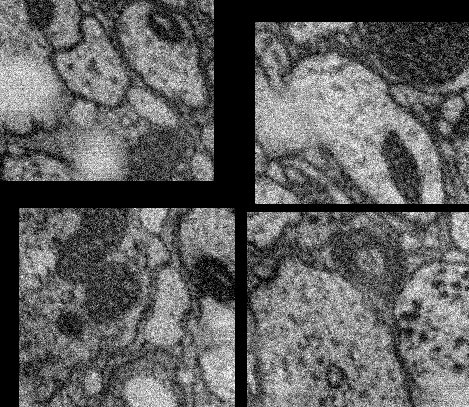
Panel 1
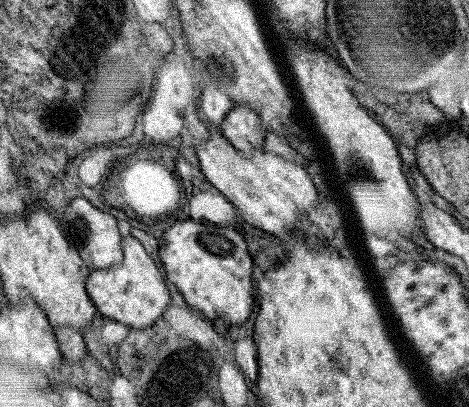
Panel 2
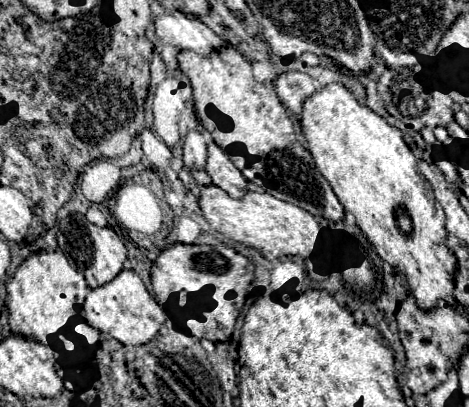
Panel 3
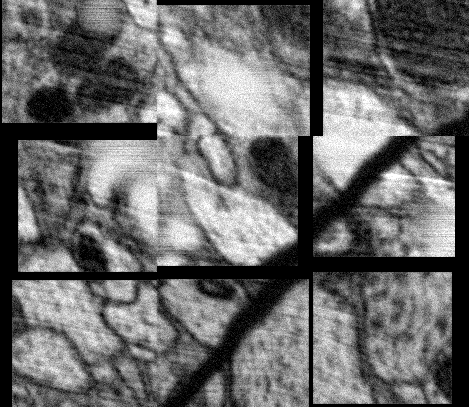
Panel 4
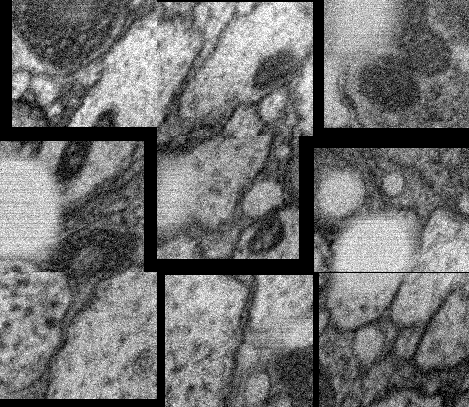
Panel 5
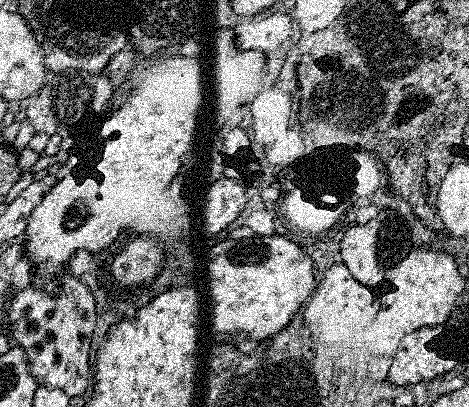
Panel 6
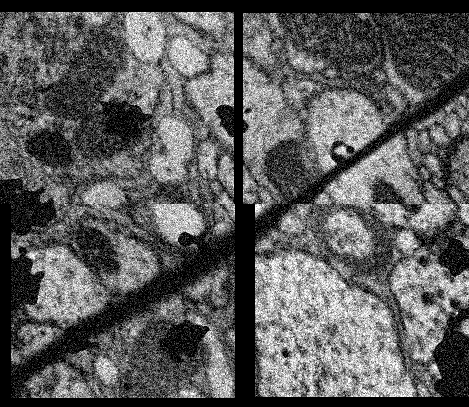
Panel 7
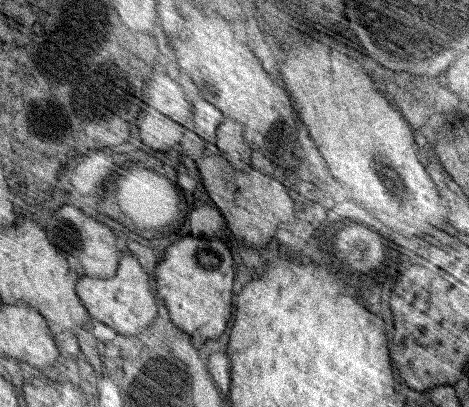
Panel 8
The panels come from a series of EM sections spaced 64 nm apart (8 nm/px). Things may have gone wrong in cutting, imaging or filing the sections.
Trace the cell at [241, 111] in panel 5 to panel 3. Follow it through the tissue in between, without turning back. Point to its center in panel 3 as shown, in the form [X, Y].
[227, 177]

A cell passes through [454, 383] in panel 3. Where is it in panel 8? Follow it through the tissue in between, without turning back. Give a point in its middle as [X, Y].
[446, 401]

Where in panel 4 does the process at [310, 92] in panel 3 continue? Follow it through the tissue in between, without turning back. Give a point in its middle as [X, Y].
[286, 87]

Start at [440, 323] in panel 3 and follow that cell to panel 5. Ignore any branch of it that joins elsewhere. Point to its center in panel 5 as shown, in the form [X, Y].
[8, 316]

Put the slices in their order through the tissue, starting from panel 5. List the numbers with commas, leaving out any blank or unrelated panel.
5, 1, 2, 8, 4, 7, 6, 3

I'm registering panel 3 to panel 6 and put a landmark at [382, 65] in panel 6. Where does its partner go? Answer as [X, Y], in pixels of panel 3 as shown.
[78, 81]

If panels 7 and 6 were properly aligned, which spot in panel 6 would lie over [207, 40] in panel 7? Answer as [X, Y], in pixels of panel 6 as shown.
[250, 11]

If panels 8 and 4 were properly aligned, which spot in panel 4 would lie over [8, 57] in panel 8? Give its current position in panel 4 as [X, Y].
[23, 48]

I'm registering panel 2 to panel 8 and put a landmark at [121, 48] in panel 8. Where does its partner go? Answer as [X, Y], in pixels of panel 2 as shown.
[136, 43]

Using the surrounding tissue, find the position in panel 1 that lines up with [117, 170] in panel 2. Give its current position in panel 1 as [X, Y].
[120, 379]

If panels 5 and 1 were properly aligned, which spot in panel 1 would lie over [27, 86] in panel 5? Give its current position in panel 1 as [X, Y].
[468, 103]

